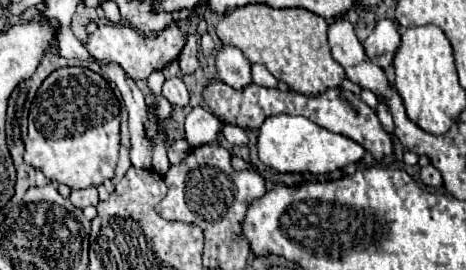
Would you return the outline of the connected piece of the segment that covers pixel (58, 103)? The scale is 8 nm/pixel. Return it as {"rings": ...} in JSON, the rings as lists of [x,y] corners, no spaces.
{"rings":[[[79,66],[53,70],[39,86],[29,110],[25,162],[69,188],[99,186],[113,178],[119,156],[119,100],[109,82]]]}

